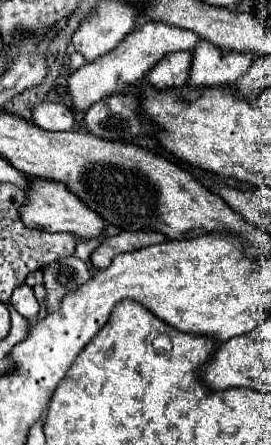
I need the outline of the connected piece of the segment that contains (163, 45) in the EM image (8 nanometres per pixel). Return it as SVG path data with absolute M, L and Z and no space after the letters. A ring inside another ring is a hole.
M147 21L139 29L131 31L111 53L99 57L93 63L85 63L81 69L77 69L69 77L69 99L71 99L71 109L77 115L85 115L89 107L95 101L101 101L103 97L117 95L117 93L129 93L137 81L167 53L173 51L191 51L199 37L193 31L185 31L179 27L171 27L165 23L157 21Z

